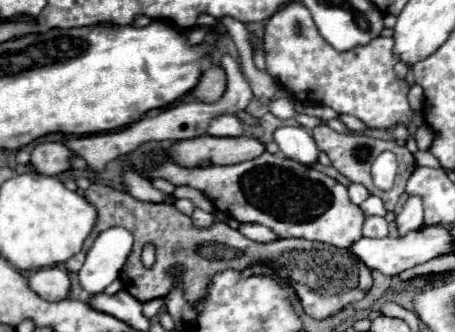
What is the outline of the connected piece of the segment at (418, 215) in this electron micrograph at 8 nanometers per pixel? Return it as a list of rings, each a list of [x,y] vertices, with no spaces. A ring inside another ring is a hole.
[[[420,195],[408,197],[400,215],[396,217],[396,225],[400,229],[400,235],[406,235],[408,231],[420,229],[424,225],[424,209],[422,209],[422,197]]]

